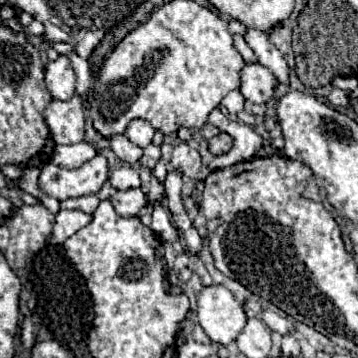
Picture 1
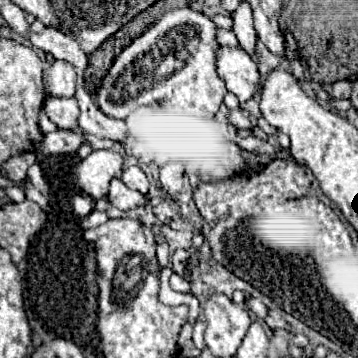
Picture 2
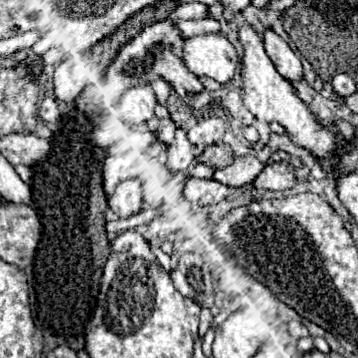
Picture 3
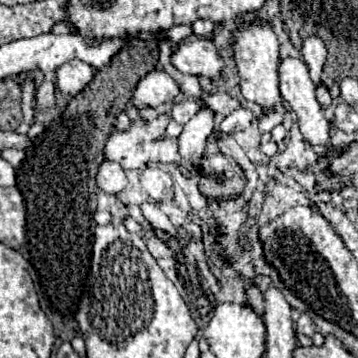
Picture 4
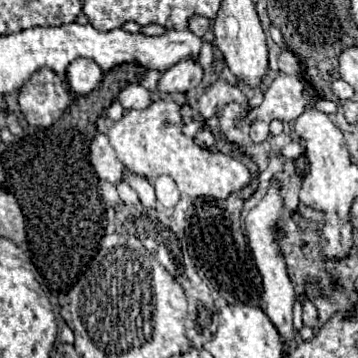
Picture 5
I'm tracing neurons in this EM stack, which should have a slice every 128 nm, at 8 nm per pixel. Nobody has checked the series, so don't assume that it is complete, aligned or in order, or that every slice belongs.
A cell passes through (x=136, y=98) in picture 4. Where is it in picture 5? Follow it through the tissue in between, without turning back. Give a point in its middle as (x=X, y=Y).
(x=187, y=74)

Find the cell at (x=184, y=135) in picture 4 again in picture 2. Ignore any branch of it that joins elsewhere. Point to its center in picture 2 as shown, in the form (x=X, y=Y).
(x=172, y=175)

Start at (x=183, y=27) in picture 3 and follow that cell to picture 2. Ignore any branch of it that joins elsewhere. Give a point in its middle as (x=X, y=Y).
(x=226, y=37)

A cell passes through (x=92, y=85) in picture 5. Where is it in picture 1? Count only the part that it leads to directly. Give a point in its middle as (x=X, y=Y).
(x=60, y=79)

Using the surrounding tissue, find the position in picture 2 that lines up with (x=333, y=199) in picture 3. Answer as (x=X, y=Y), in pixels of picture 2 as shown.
(x=335, y=204)

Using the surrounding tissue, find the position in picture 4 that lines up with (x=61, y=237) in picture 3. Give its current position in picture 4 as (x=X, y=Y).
(x=51, y=221)

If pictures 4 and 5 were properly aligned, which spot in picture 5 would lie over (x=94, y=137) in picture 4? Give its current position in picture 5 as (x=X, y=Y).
(x=96, y=139)

